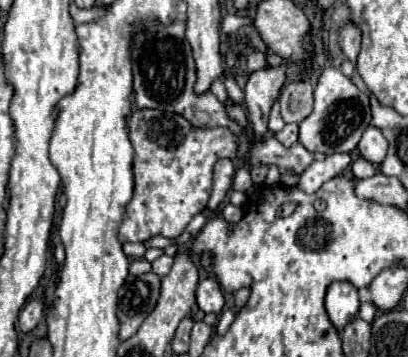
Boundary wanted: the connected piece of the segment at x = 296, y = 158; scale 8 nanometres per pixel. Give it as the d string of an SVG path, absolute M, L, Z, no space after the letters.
M267 135L263 143L251 145L251 165L277 165L281 175L291 173L299 175L313 163L313 153L307 151L301 143L293 143L291 147L281 145L273 135Z

